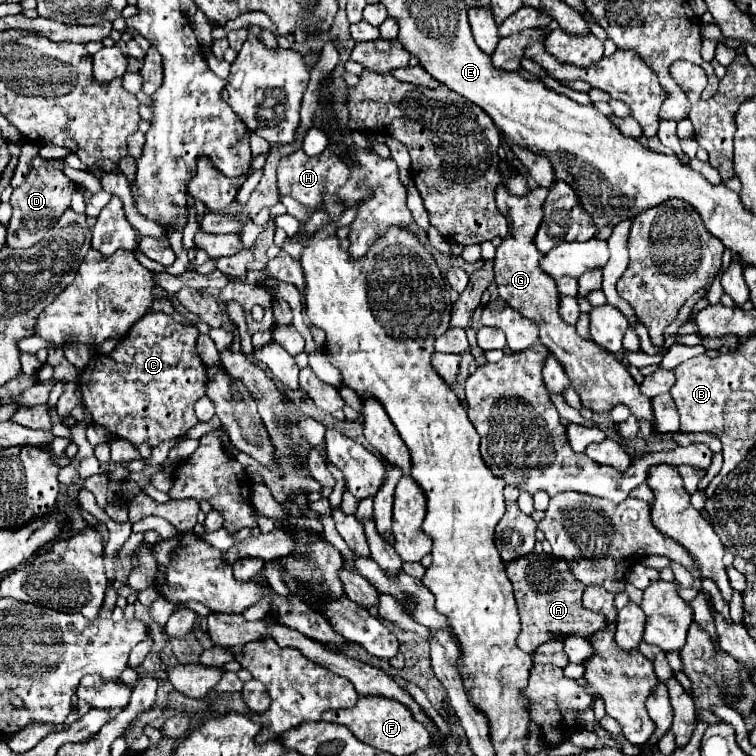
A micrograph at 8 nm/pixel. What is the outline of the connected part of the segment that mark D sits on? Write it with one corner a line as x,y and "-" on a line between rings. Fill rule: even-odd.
65,160
43,162
39,168
29,170
29,174
25,176
25,182
19,188
13,188
13,194
11,194
13,216
7,226
7,246
31,248
47,234
49,228
53,228
53,224
71,206
71,196
77,190
81,190
81,186
63,174
63,166
65,166

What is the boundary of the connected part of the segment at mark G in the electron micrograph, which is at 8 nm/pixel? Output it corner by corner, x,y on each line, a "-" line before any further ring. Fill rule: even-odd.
503,186
497,188
497,208
509,220
509,234
497,246
495,264
493,264
499,298
503,298
507,304
511,304
511,308
515,308
517,312
521,312
539,326
539,340
561,362
567,376
571,378
571,386
579,394
581,404
585,408
597,412
597,410
609,410
617,404
625,404
637,420
647,420
651,426
655,426
651,400
647,400
647,396
639,392
639,386
631,378
627,364
615,354
603,352
603,348
599,348
595,342
583,340
575,332
575,326
569,326
559,318
557,312
559,292
555,288
555,280
547,278
547,274
539,268
539,260
543,258
543,254
539,254
533,242
535,228
539,228
539,220
543,214
541,206
547,200
547,194
549,194
547,188
537,188
529,196
519,198
519,196
511,196

